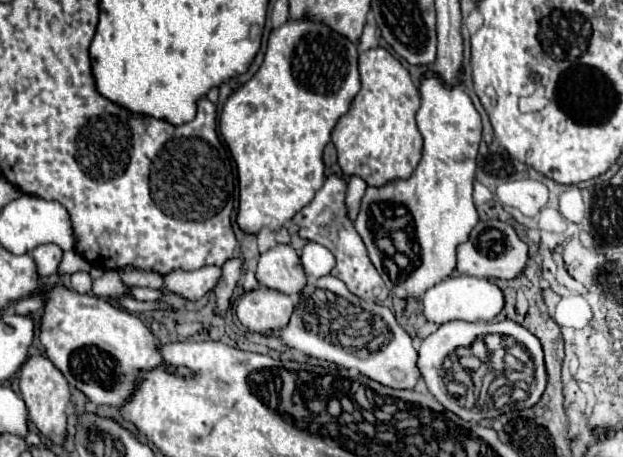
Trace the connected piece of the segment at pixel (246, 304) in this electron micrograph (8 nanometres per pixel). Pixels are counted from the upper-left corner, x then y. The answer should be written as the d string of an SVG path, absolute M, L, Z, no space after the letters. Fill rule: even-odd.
M261 287L259 291L245 293L237 301L237 317L239 317L239 321L243 323L243 327L247 327L249 331L255 331L259 335L275 335L275 331L287 327L293 311L295 311L295 305L293 305L289 295L283 295L283 293L277 293L273 289L265 289L265 287Z

